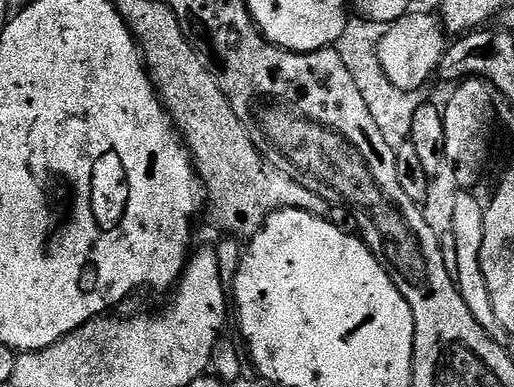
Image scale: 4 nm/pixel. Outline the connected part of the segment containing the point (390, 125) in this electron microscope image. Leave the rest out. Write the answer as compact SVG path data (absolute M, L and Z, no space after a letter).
M353 24L349 28L349 34L345 38L345 46L339 52L351 71L351 76L355 78L359 92L362 94L364 101L367 102L371 116L375 118L375 124L379 126L380 133L387 140L387 144L392 148L398 149L401 145L408 143L412 135L414 111L417 108L418 101L413 100L408 93L397 88L390 79L387 78L383 70L382 63L379 62L378 50L373 50L373 40L377 32L371 26L363 24Z

